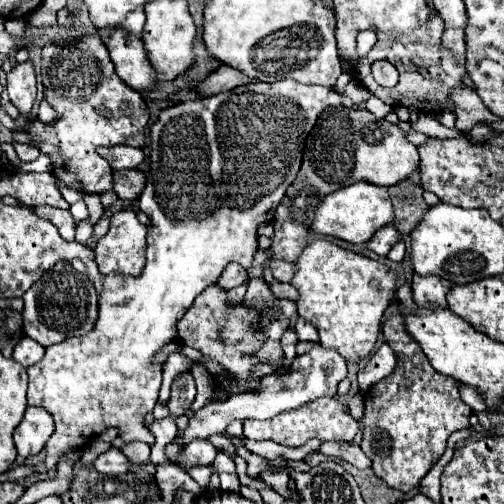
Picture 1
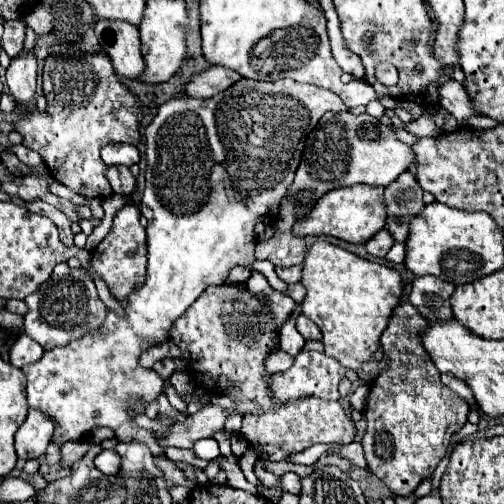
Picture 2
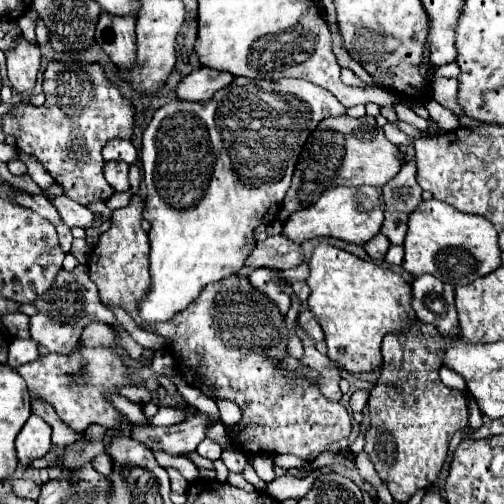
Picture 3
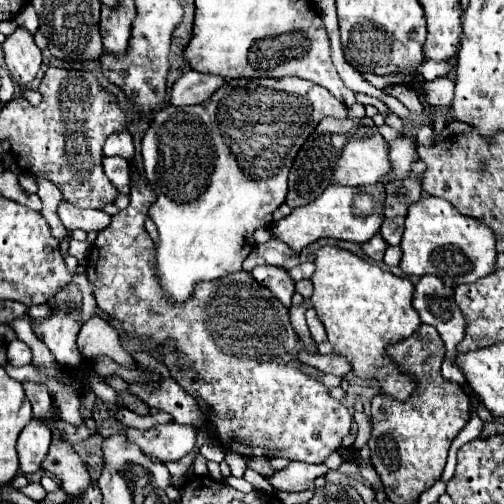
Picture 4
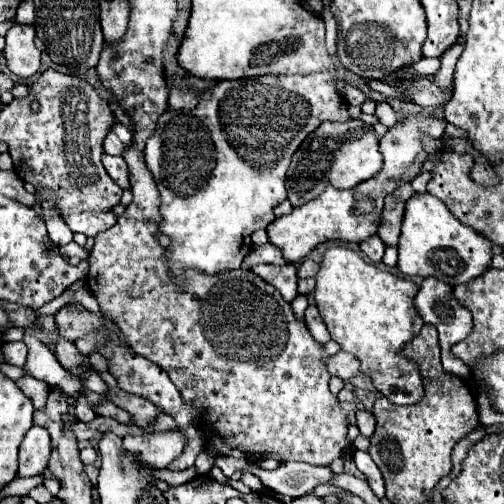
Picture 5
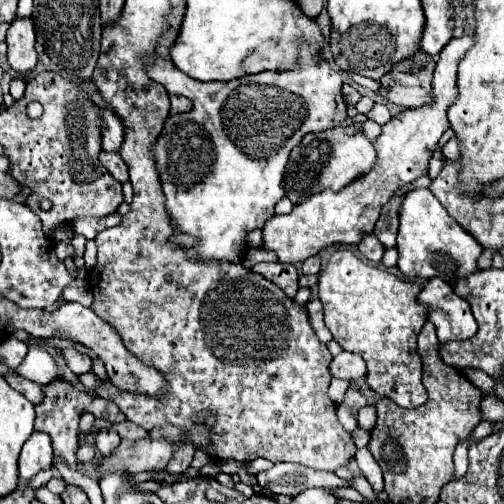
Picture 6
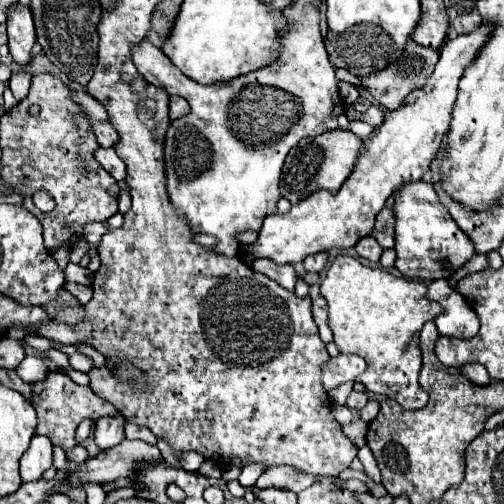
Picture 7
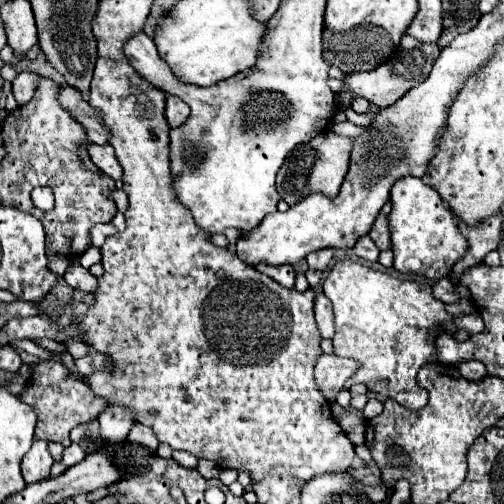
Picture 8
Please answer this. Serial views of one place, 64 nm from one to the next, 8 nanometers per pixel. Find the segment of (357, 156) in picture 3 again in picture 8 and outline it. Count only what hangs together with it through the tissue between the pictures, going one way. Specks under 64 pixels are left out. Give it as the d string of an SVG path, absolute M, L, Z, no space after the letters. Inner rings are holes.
M324 132L310 140L308 144L296 146L288 158L284 160L278 178L276 178L276 188L282 200L288 202L288 206L294 206L302 200L302 194L314 194L320 192L328 198L336 198L340 184L348 172L348 162L350 162L350 152L352 152L352 140L346 136L338 136L334 132Z

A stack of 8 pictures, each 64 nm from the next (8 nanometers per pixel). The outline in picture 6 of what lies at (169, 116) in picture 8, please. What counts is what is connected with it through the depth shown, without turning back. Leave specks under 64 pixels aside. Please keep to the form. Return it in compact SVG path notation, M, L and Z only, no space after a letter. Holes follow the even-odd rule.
M170 96L170 102L172 102L172 108L170 108L170 114L180 114L180 112L188 112L192 108L190 100L184 98L184 96Z

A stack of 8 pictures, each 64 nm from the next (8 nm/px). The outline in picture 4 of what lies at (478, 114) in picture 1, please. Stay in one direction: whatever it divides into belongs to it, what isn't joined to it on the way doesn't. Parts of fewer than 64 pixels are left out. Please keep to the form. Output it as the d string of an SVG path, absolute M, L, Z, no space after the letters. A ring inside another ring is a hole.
M444 78L444 82L440 82L440 80L424 82L422 90L424 90L422 98L424 98L424 102L428 106L444 106L444 108L448 108L452 104L454 82L450 78Z

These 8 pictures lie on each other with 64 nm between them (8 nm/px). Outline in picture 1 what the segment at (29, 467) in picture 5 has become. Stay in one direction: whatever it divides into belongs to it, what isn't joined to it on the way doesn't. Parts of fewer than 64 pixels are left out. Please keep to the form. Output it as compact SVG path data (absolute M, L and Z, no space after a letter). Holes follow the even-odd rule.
M28 406L24 420L14 430L14 444L22 458L38 454L54 432L54 420L44 408Z

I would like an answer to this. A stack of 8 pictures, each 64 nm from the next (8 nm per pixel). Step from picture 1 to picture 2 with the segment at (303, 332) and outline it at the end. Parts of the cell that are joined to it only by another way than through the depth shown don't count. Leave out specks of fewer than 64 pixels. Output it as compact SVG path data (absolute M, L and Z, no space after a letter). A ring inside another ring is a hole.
M298 316L296 318L296 326L298 326L298 332L304 336L304 340L322 340L322 332L320 332L320 328L312 322L312 320L308 320L306 316Z

